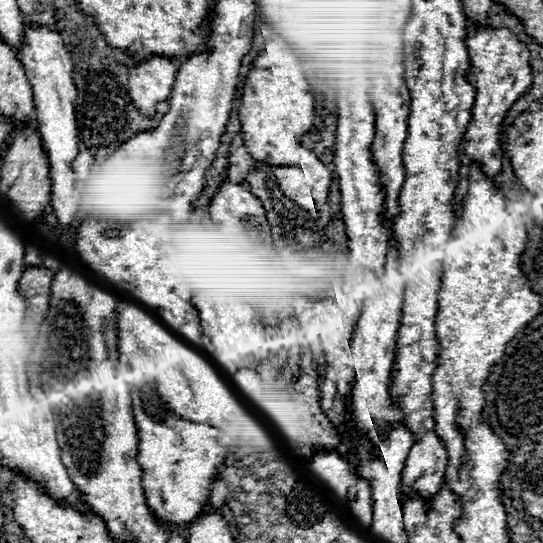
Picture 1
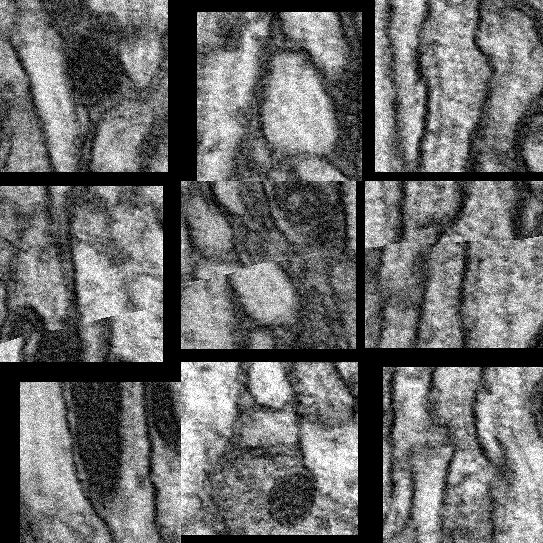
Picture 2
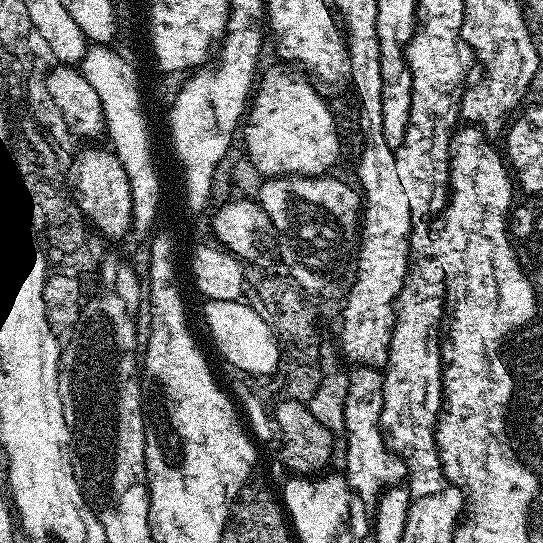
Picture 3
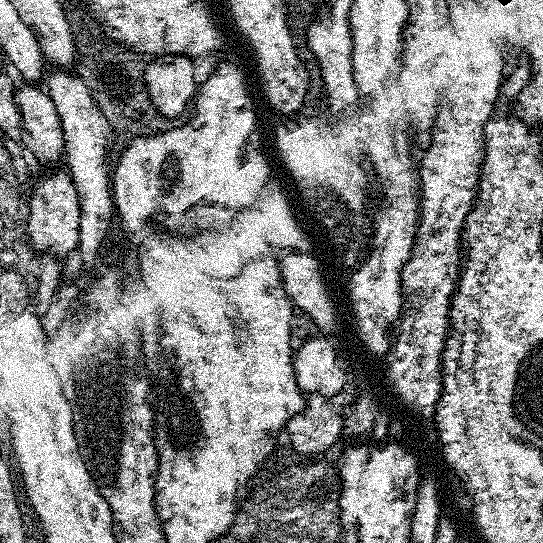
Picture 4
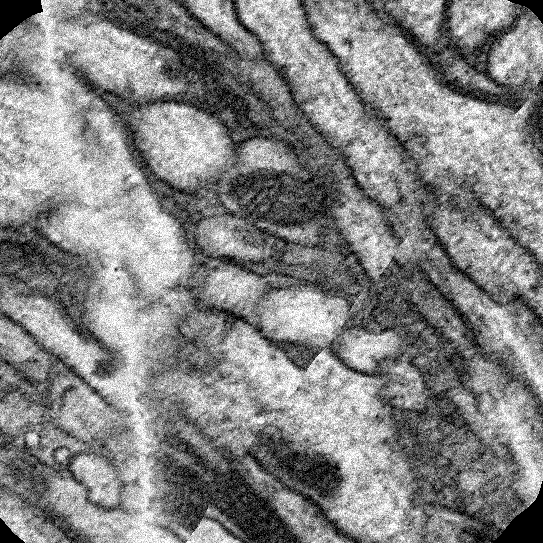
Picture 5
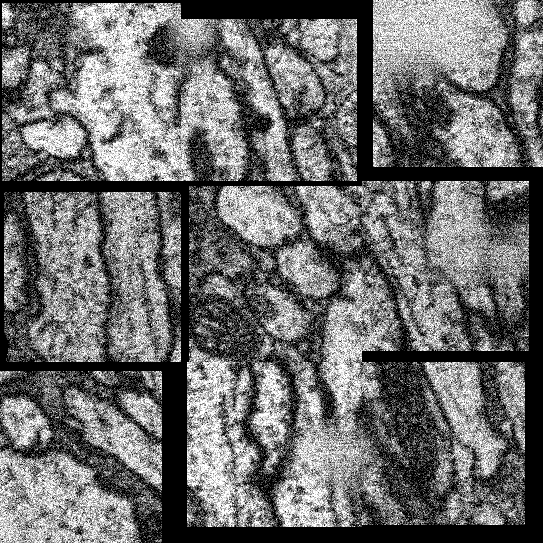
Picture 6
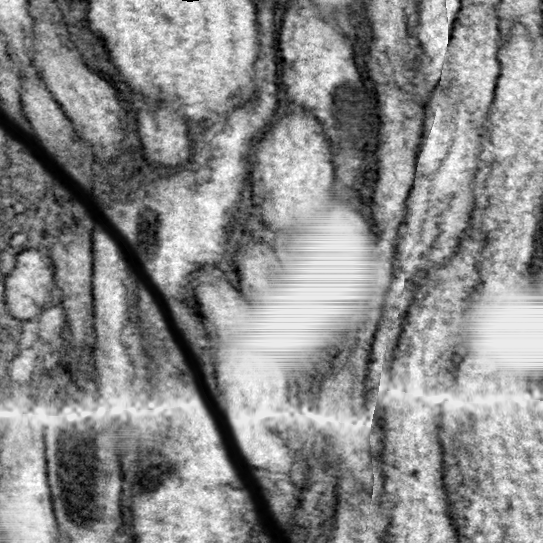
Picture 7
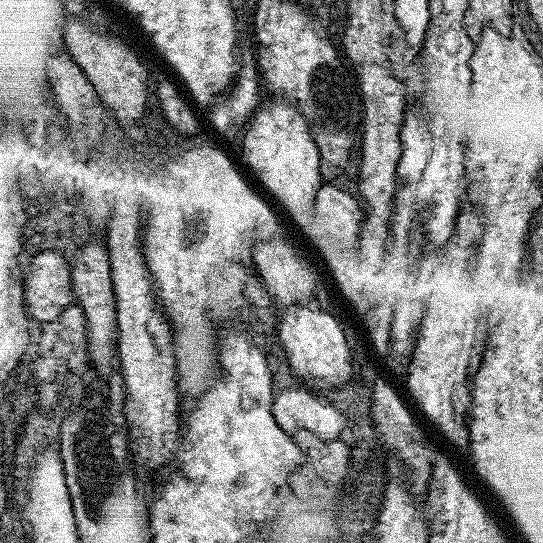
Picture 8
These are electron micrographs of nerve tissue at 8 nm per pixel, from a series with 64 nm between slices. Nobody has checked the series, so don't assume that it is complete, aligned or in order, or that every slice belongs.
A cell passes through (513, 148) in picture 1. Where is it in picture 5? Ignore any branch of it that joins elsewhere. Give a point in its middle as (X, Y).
(415, 0)

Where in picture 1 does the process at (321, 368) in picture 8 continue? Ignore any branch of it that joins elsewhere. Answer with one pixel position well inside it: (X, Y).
(226, 319)

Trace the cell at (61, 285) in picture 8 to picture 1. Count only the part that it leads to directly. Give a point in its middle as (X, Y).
(36, 287)

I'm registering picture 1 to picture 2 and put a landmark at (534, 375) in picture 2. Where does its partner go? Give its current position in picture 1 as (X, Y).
(496, 365)

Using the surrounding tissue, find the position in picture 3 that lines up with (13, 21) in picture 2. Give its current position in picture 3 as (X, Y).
(73, 37)

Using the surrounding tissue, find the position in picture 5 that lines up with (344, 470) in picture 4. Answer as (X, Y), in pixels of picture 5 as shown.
(450, 394)

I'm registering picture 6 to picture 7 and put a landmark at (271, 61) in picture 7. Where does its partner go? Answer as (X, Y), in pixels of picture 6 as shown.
(519, 122)

